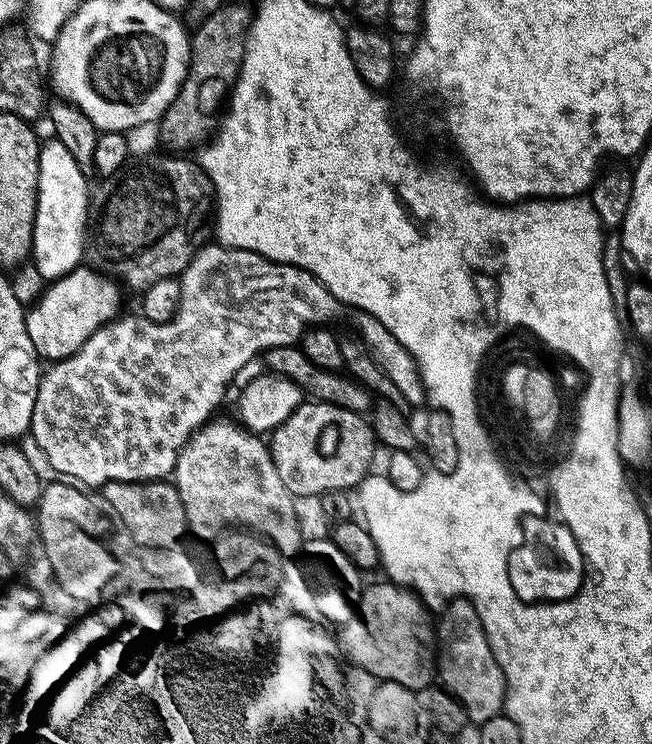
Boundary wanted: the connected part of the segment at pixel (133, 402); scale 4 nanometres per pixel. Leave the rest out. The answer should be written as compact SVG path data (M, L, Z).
M141 314L135 316L124 316L109 320L96 331L96 333L85 342L74 354L70 354L65 360L55 361L52 368L43 373L40 385L36 391L34 402L34 414L32 415L32 426L30 437L38 447L44 451L48 464L53 468L53 473L64 478L71 478L84 486L103 486L111 480L147 481L163 480L171 477L176 470L176 459L185 442L195 434L199 428L209 423L212 411L224 400L224 392L228 392L230 385L224 381L224 376L195 376L192 368L164 368L160 365L160 331L162 323L150 321Z

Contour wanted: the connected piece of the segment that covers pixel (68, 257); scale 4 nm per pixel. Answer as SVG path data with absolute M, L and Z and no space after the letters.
M55 138L40 146L40 173L36 195L36 221L32 235L31 259L41 281L61 280L68 272L81 267L84 256L84 231L88 228L88 180L81 161Z

